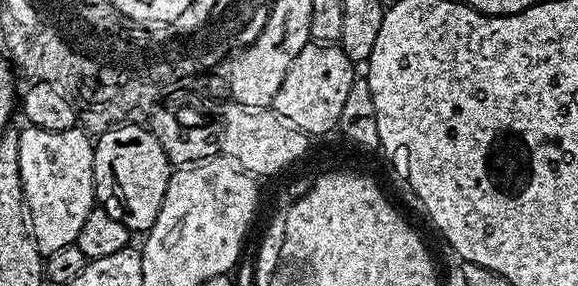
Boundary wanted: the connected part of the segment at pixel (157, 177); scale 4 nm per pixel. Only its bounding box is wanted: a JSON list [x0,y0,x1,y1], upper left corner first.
[93,124,173,230]

